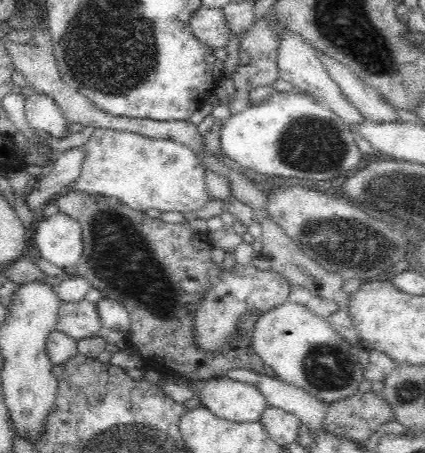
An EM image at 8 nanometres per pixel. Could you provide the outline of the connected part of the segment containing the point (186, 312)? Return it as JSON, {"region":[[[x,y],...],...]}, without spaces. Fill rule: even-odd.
{"region":[[[66,190],[57,195],[53,201],[61,213],[76,219],[83,230],[83,253],[73,272],[82,275],[92,287],[101,290],[104,297],[124,305],[130,315],[130,324],[126,330],[128,342],[144,359],[143,367],[190,381],[202,379],[208,381],[215,377],[223,377],[224,373],[236,368],[252,370],[270,377],[275,375],[274,371],[266,367],[255,355],[253,349],[253,330],[259,317],[257,312],[240,316],[236,324],[238,332],[234,334],[236,338],[224,350],[204,350],[197,343],[194,323],[199,298],[219,281],[223,273],[221,265],[216,264],[210,255],[213,248],[206,241],[206,233],[192,229],[188,221],[166,223],[159,218],[148,217],[146,212],[134,210],[116,198],[88,194],[84,191]],[[183,278],[198,280],[202,285],[201,290],[194,294],[186,292],[180,284]]]}

